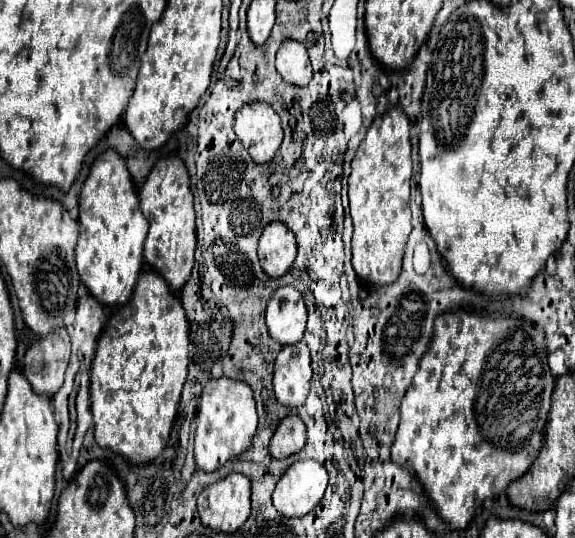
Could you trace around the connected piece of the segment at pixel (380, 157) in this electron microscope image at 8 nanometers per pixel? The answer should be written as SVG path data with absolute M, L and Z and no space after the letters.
M391 108L389 114L377 116L361 142L349 176L349 206L353 218L353 268L361 280L371 286L389 286L401 272L401 258L405 252L407 236L411 232L411 208L409 208L409 180L411 180L411 124L403 110Z

